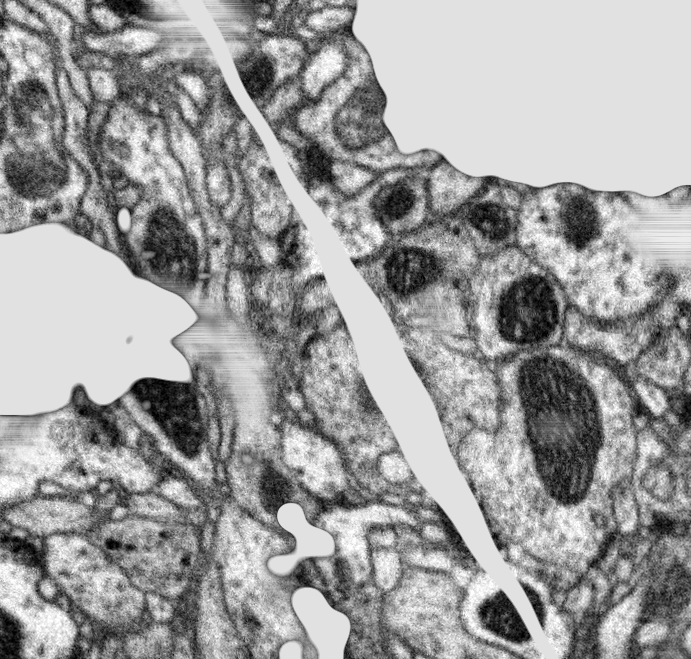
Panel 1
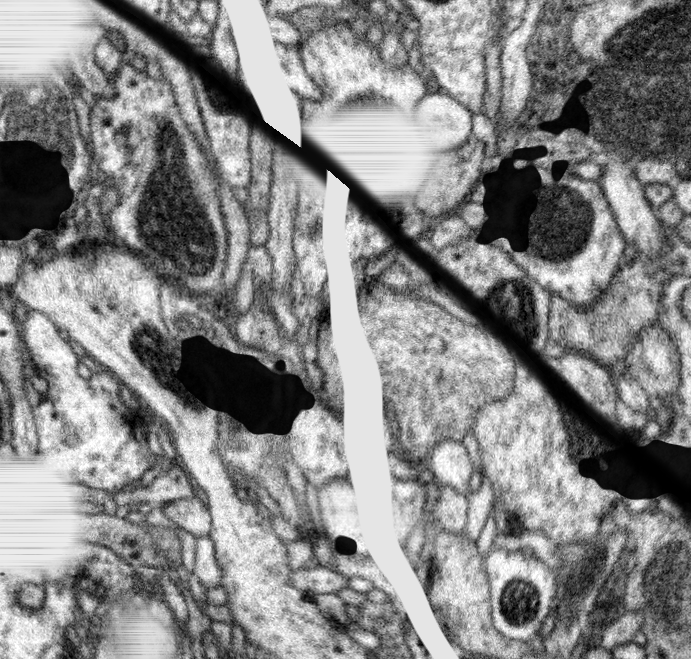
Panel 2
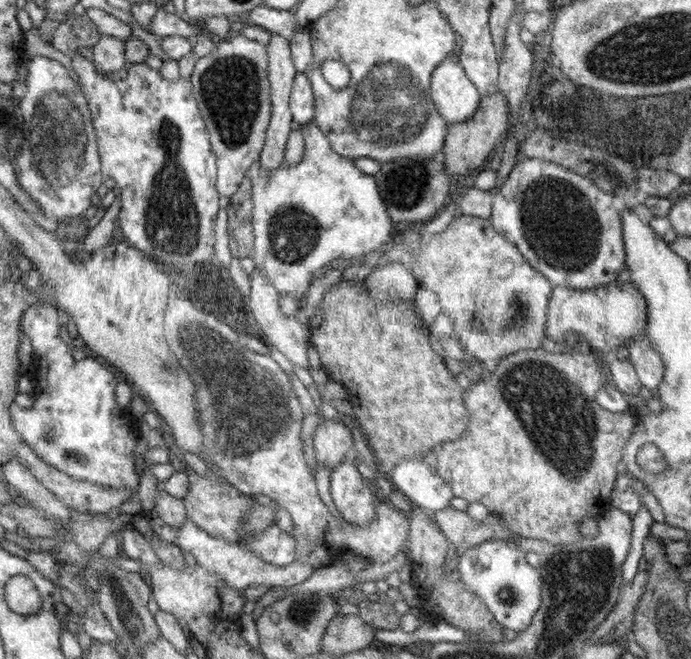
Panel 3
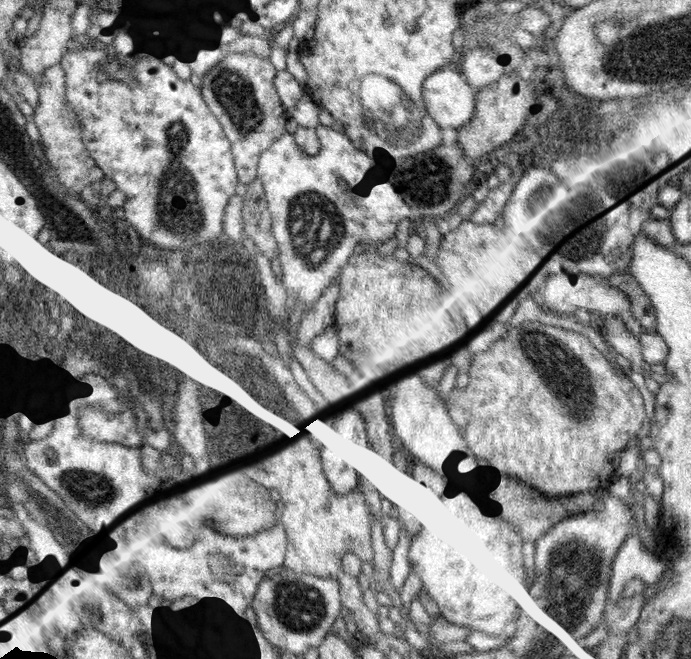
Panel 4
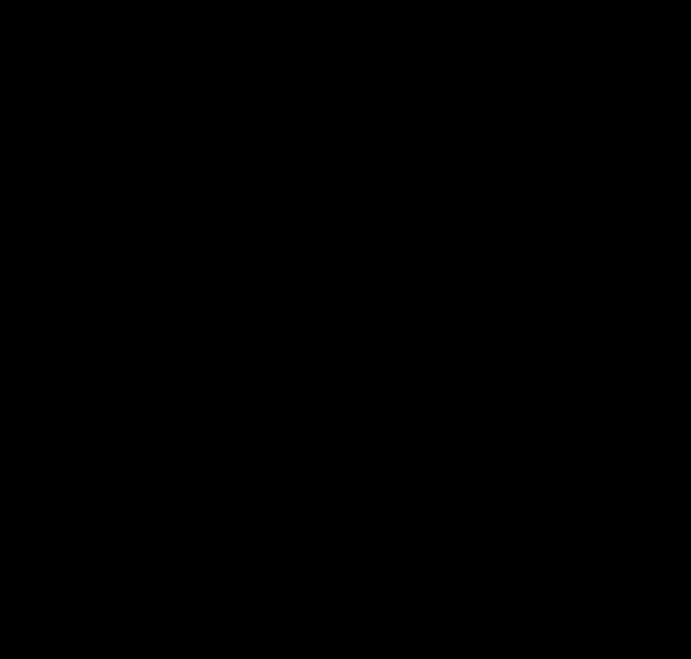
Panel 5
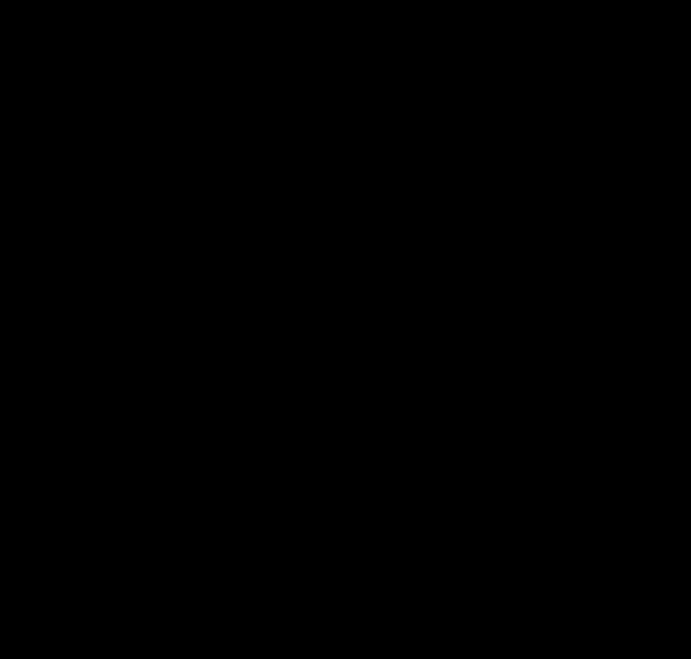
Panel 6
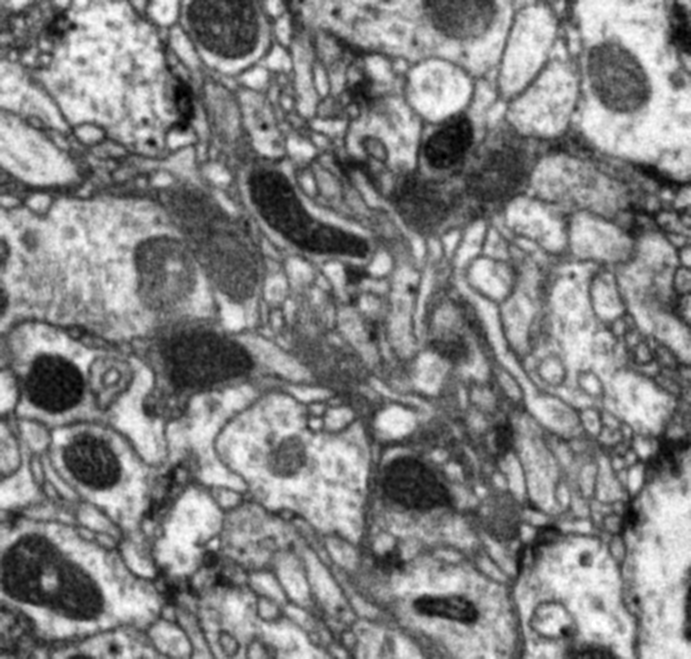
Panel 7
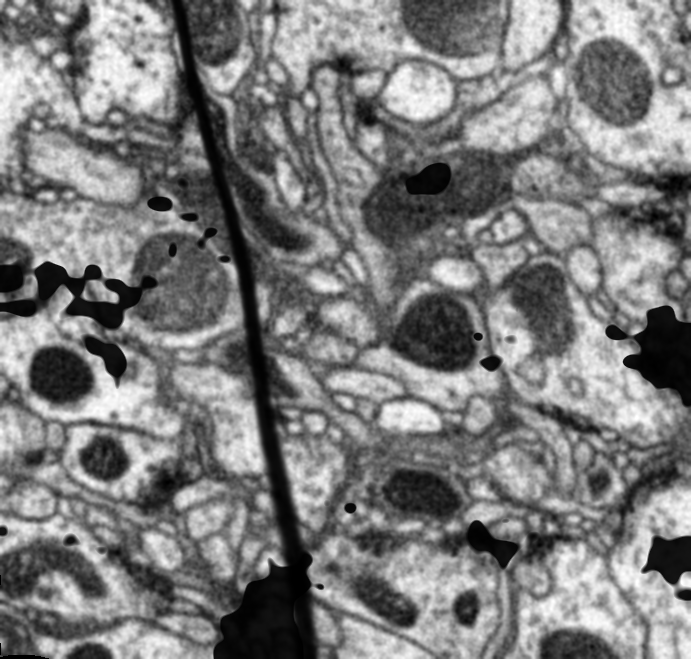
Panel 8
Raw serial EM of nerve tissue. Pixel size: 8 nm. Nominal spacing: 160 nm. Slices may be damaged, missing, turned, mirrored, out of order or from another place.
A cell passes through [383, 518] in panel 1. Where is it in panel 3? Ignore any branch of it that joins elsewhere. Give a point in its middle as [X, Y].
[355, 500]

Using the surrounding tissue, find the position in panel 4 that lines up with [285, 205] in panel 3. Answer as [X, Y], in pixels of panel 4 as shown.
[305, 197]

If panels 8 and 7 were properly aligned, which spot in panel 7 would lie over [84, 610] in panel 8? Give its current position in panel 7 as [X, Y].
[76, 612]

